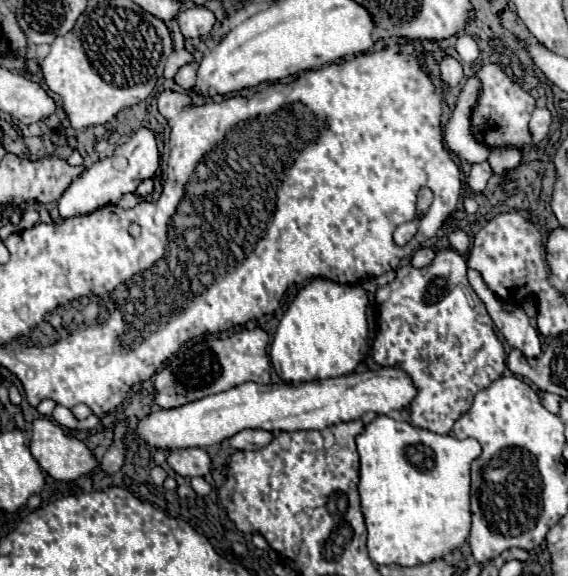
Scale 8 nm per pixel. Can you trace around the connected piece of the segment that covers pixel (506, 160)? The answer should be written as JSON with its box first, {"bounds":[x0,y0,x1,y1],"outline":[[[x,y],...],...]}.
{"bounds":[488,147,520,175],"outline":[[[504,147],[504,149],[492,149],[488,163],[496,175],[506,175],[508,171],[516,169],[520,165],[520,151],[514,147]]]}

